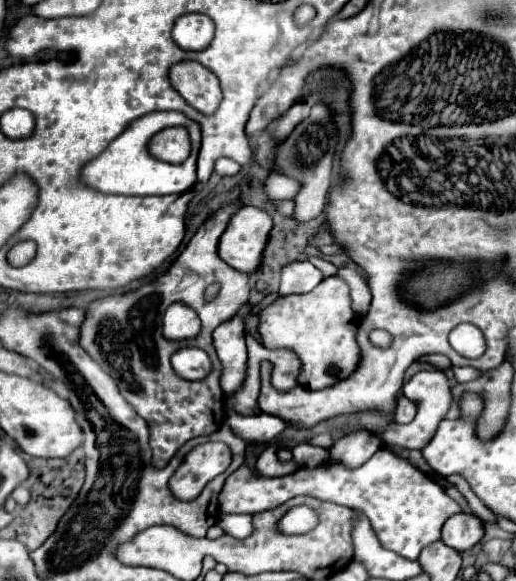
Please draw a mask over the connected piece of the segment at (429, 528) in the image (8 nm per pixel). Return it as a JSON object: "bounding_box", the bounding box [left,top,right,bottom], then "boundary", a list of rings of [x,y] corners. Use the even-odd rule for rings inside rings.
{"bounding_box":[218,447,462,559],"boundary":[[[388,447],[378,449],[364,465],[356,469],[350,469],[344,463],[328,461],[314,469],[296,469],[284,477],[264,477],[242,465],[228,475],[218,501],[222,513],[254,515],[258,511],[274,509],[296,495],[310,495],[349,508],[364,509],[374,532],[381,535],[382,545],[406,559],[418,559],[424,547],[440,539],[444,521],[456,513],[462,513],[462,507],[450,495],[446,495],[436,481],[418,471],[406,459],[394,455]]]}

